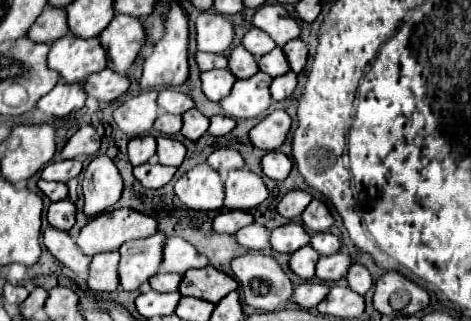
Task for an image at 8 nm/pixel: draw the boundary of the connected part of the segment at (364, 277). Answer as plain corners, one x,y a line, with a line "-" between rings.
353,264
353,266
349,268
349,272
347,272
347,282
349,282
349,288
351,288
353,292
361,294
361,296
367,294
369,288
371,288
371,284
373,284
371,274
369,274
367,268
361,266
361,264

